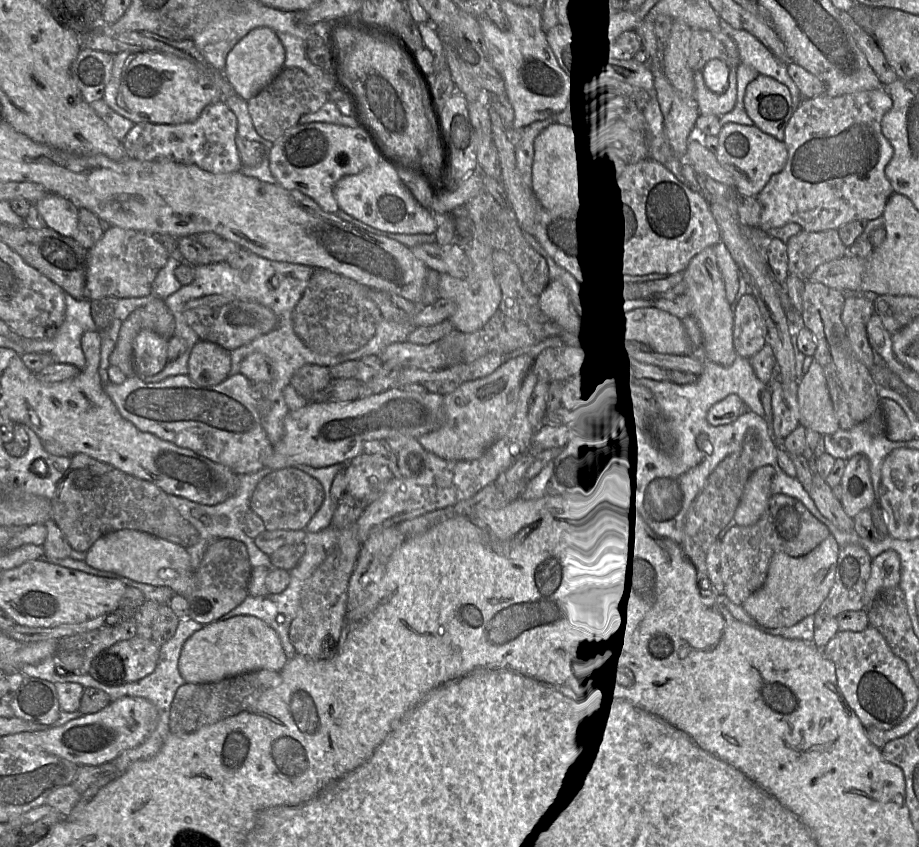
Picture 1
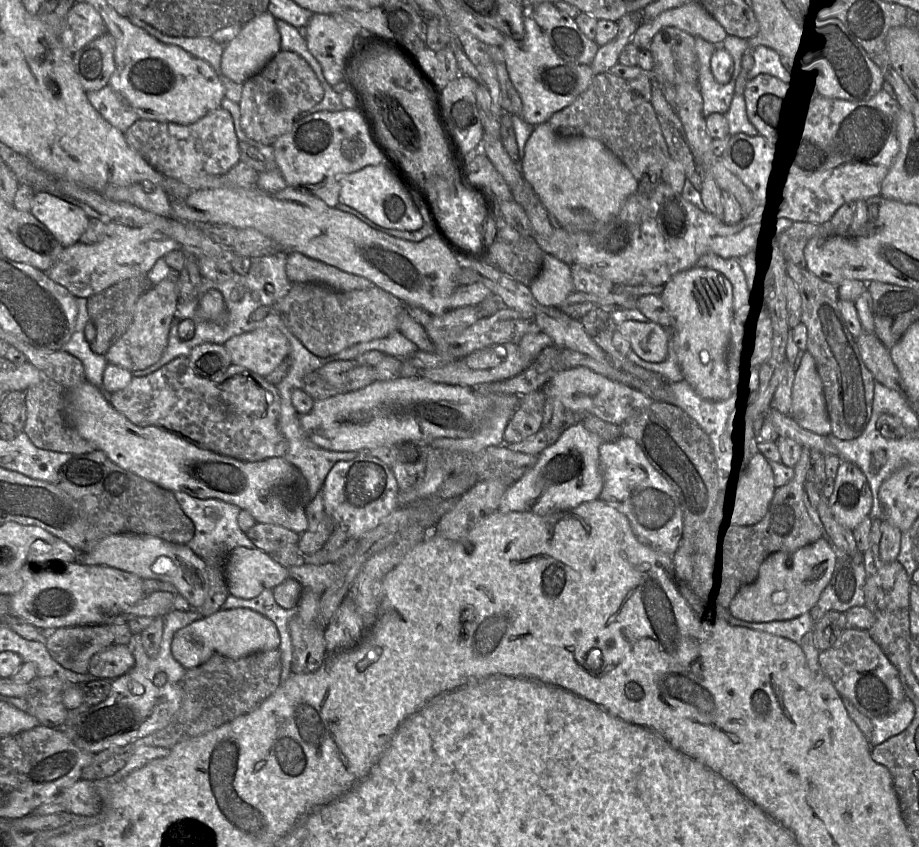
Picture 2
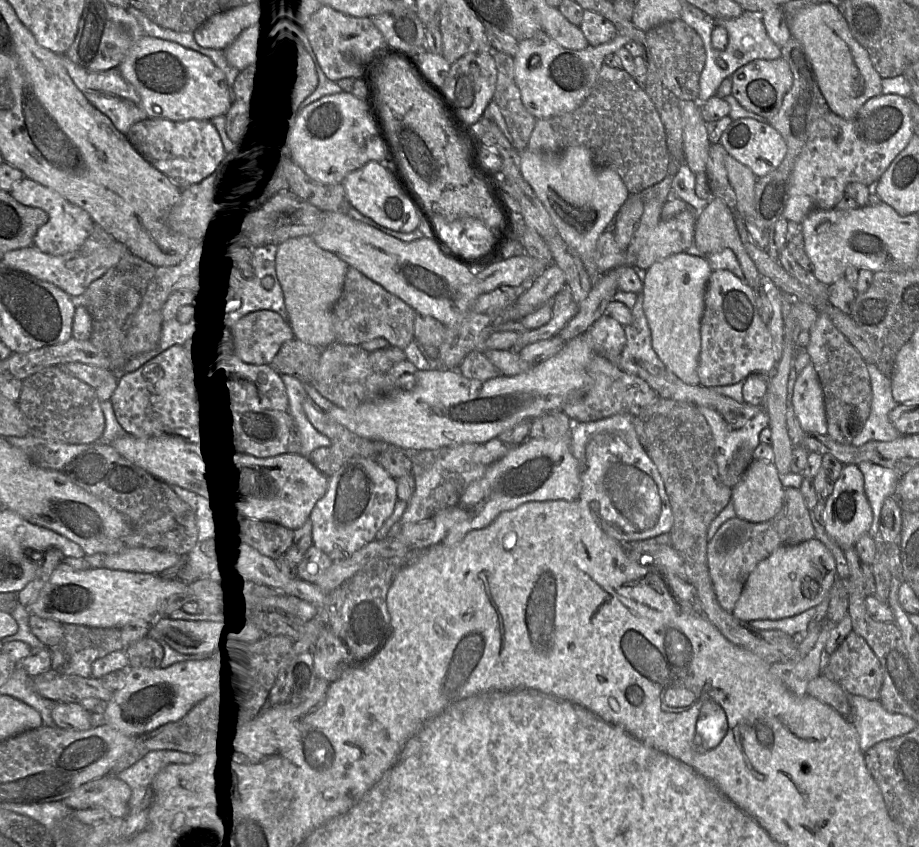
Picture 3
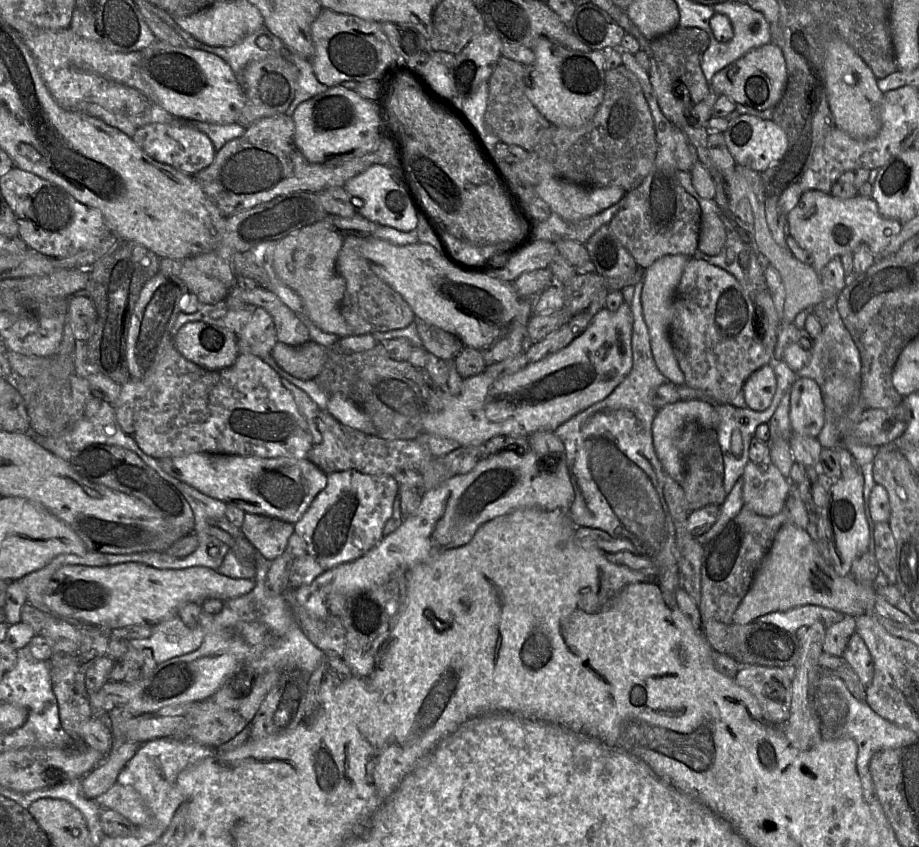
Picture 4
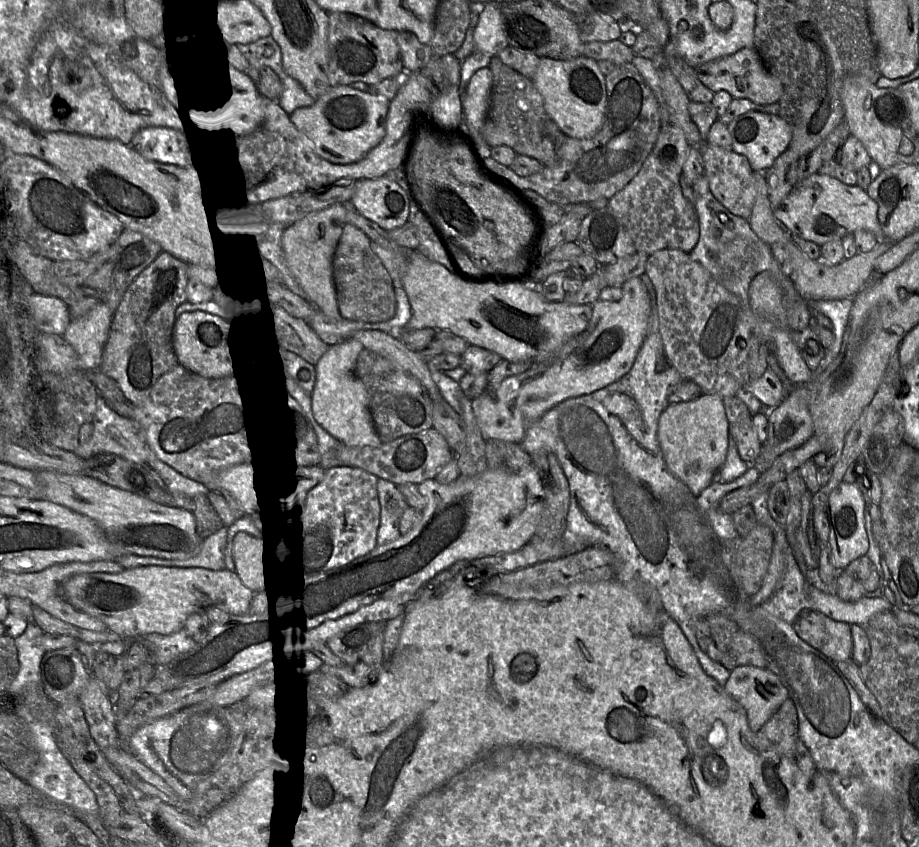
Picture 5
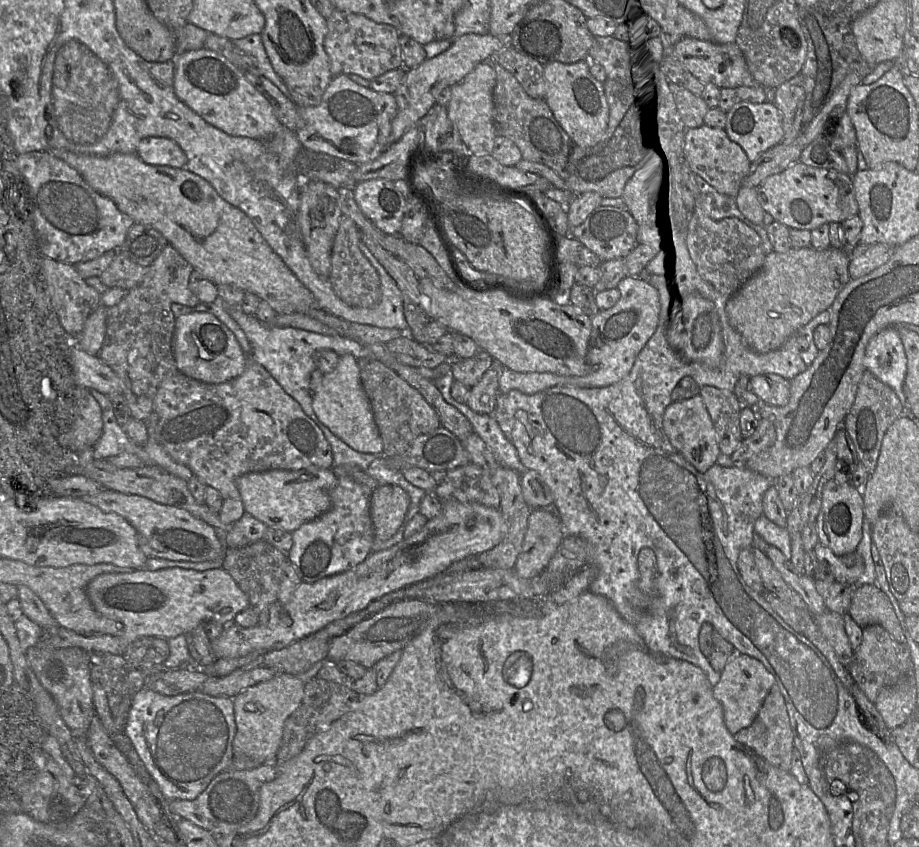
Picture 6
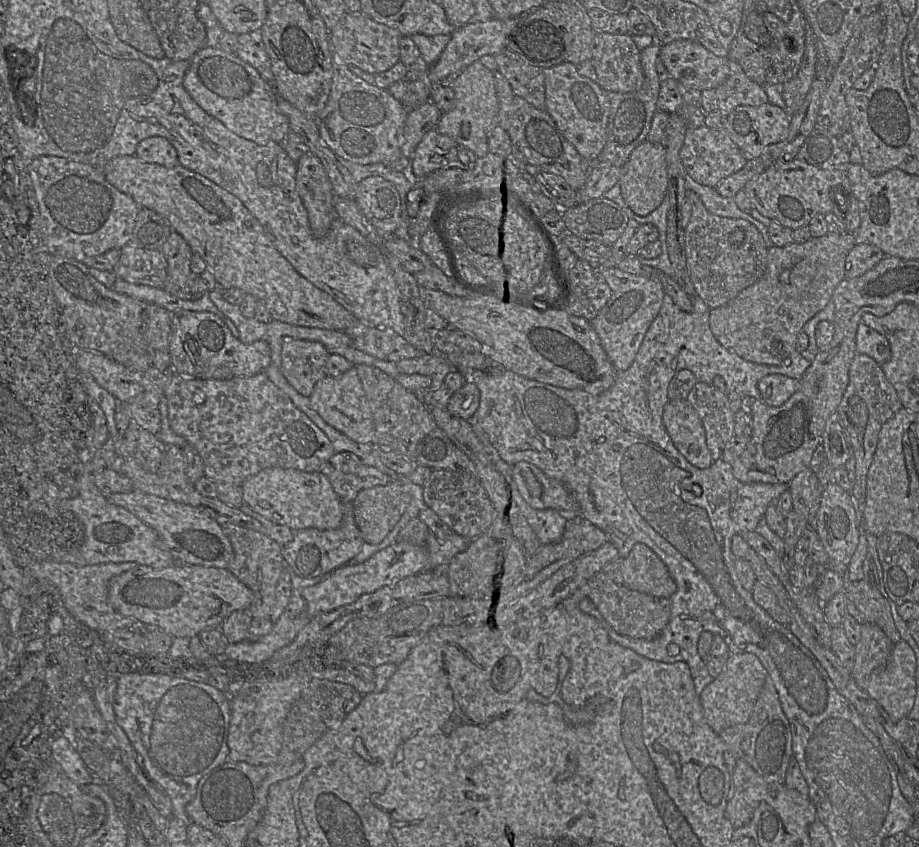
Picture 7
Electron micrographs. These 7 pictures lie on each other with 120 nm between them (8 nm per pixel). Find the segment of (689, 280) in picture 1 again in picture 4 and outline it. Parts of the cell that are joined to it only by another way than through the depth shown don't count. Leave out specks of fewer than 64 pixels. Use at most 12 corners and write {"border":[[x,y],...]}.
{"border":[[690,256],[645,269],[641,304],[656,365],[685,384],[670,340],[676,289]]}

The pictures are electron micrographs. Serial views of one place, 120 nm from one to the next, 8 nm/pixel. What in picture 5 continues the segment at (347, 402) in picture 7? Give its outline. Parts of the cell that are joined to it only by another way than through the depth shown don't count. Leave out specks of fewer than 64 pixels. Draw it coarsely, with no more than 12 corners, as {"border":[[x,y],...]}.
{"border":[[363,344],[331,345],[316,364],[315,419],[350,446],[382,441],[355,374]]}

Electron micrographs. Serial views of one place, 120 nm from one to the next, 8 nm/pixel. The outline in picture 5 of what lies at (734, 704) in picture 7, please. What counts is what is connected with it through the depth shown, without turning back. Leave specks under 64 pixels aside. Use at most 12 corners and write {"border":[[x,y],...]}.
{"border":[[730,671],[723,689],[759,731],[789,698],[774,673]]}

